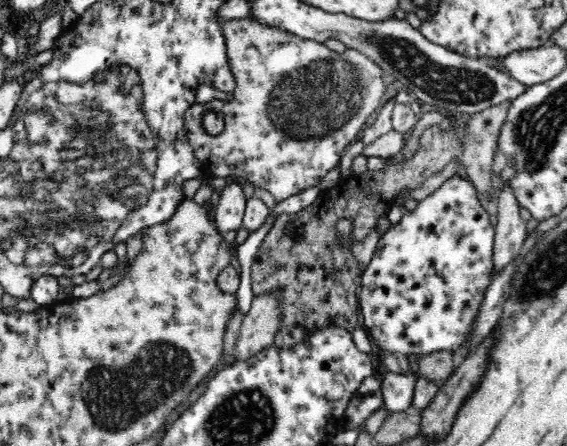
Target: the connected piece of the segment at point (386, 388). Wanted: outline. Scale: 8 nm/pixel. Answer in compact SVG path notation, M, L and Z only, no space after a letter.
M411 369L400 374L387 372L381 384L385 399L384 407L388 409L388 414L392 411L405 411L411 407L419 378L421 378L420 372Z

